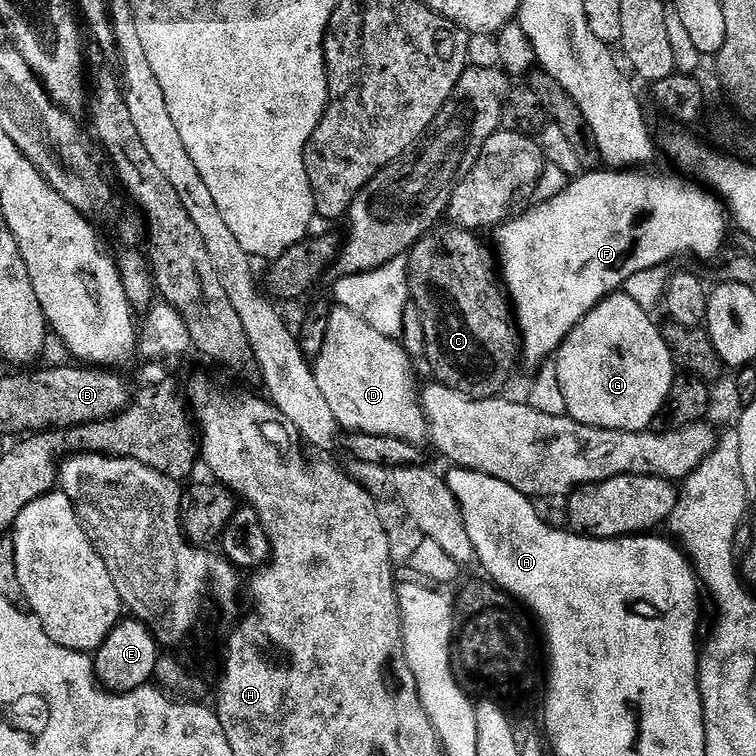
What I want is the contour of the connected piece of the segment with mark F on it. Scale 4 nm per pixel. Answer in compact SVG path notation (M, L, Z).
M588 170L575 177L569 183L558 198L550 198L550 202L542 202L529 207L520 213L519 216L505 220L499 228L495 229L496 248L498 253L498 268L502 273L502 283L507 291L509 301L514 309L514 323L520 333L520 343L522 345L523 363L539 366L549 359L553 354L559 352L560 345L573 332L582 318L590 314L599 306L607 296L619 293L624 284L634 274L642 270L659 268L667 265L667 260L672 260L675 256L680 256L683 252L689 252L692 256L697 256L700 260L712 260L724 248L724 239L728 236L728 224L730 228L730 216L725 205L711 191L705 190L699 183L691 184L683 175L680 176L659 176L652 170Z

